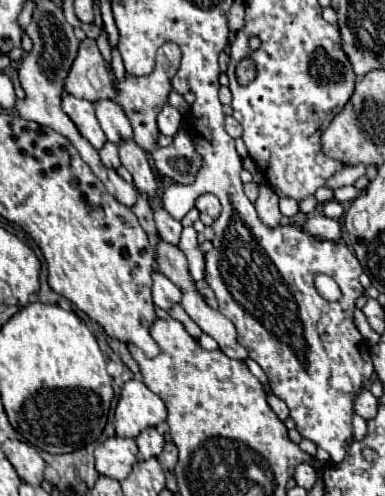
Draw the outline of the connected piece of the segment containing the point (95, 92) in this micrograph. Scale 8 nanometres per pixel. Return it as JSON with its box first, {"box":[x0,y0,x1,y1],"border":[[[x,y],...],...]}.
{"box":[63,37,181,151],"border":[[[85,37],[81,43],[79,43],[79,53],[63,81],[63,87],[67,93],[75,95],[75,97],[81,97],[81,99],[87,99],[91,103],[95,101],[101,101],[101,99],[111,99],[115,101],[123,111],[125,115],[129,117],[131,125],[133,125],[133,139],[135,143],[147,151],[147,139],[157,139],[159,131],[157,131],[157,123],[155,123],[155,117],[159,113],[159,109],[165,105],[167,101],[167,95],[171,91],[171,77],[177,73],[179,69],[179,61],[181,61],[181,49],[177,43],[165,43],[161,49],[159,49],[159,57],[157,57],[157,67],[153,69],[151,75],[143,75],[143,77],[135,77],[135,75],[125,75],[123,79],[117,79],[111,71],[111,67],[107,65],[107,61],[103,59],[95,39],[89,39]]]}

